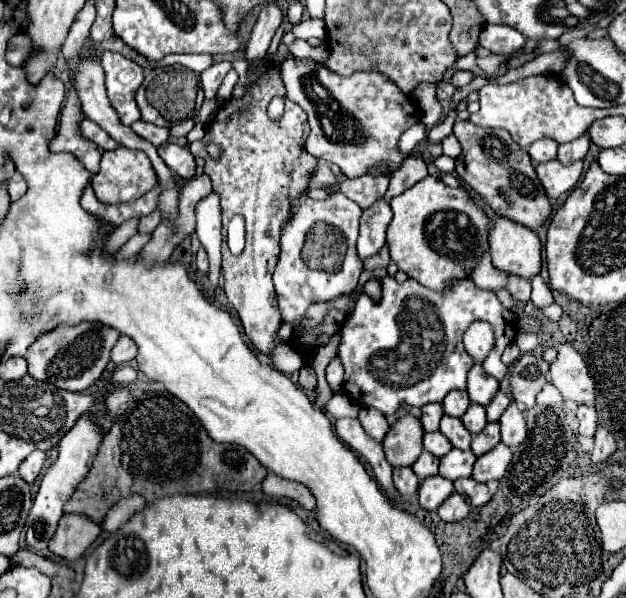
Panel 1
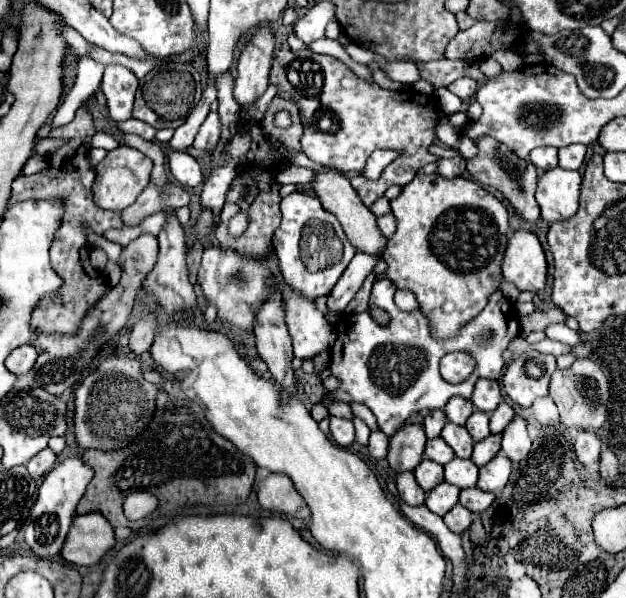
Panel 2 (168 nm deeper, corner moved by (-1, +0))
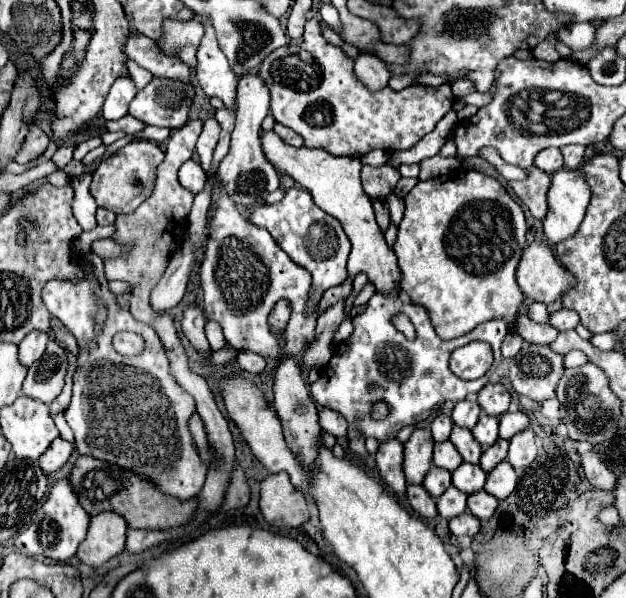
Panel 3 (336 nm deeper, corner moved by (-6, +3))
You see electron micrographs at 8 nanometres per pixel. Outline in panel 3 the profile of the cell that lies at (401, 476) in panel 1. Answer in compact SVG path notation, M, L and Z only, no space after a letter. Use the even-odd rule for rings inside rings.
M407 484L407 498L409 498L413 510L417 514L421 514L423 518L431 520L437 516L435 500L429 496L429 492L421 484Z

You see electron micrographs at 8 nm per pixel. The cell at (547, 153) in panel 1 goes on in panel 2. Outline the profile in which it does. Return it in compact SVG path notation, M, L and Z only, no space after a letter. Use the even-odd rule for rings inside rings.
M540 147L540 149L532 151L530 161L534 163L534 167L538 171L550 171L550 169L558 167L558 149L554 149L554 147Z

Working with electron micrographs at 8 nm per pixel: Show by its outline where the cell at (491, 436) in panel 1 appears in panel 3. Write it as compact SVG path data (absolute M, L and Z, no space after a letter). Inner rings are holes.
M499 438L499 440L497 440L497 444L493 444L493 446L489 446L489 448L485 448L485 450L483 450L483 456L481 456L479 466L481 466L485 472L493 470L501 460L505 460L505 458L507 458L507 446L509 446L509 442Z

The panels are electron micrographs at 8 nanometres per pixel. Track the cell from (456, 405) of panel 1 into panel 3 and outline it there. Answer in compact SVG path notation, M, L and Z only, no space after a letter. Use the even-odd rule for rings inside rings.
M461 400L461 402L455 404L451 418L453 418L453 422L457 426L463 426L463 428L469 428L471 430L477 424L477 420L479 420L479 412L481 412L481 408L479 408L477 402Z

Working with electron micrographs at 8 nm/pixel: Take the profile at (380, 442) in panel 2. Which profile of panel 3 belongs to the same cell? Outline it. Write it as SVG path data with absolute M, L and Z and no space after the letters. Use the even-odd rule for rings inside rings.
M385 440L377 448L377 468L381 472L381 478L397 492L405 494L405 476L403 476L403 444L399 440Z

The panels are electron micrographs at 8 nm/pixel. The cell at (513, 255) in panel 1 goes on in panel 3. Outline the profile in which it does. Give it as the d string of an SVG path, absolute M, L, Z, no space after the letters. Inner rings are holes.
M531 242L517 266L517 284L529 302L551 304L573 286L573 276L555 260L545 242Z

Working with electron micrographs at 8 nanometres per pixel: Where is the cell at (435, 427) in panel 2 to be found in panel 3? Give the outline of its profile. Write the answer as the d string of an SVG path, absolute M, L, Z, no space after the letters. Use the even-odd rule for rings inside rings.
M439 414L439 416L433 420L433 424L431 424L431 430L433 430L433 440L435 440L435 442L449 440L451 428L453 428L453 420L451 420L447 414Z

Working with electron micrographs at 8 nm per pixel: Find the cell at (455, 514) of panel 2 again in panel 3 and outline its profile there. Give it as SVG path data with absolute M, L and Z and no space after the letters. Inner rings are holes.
M463 512L461 516L455 516L449 520L449 530L455 536L461 536L461 534L475 536L479 532L479 520L475 516L469 516L469 512Z

